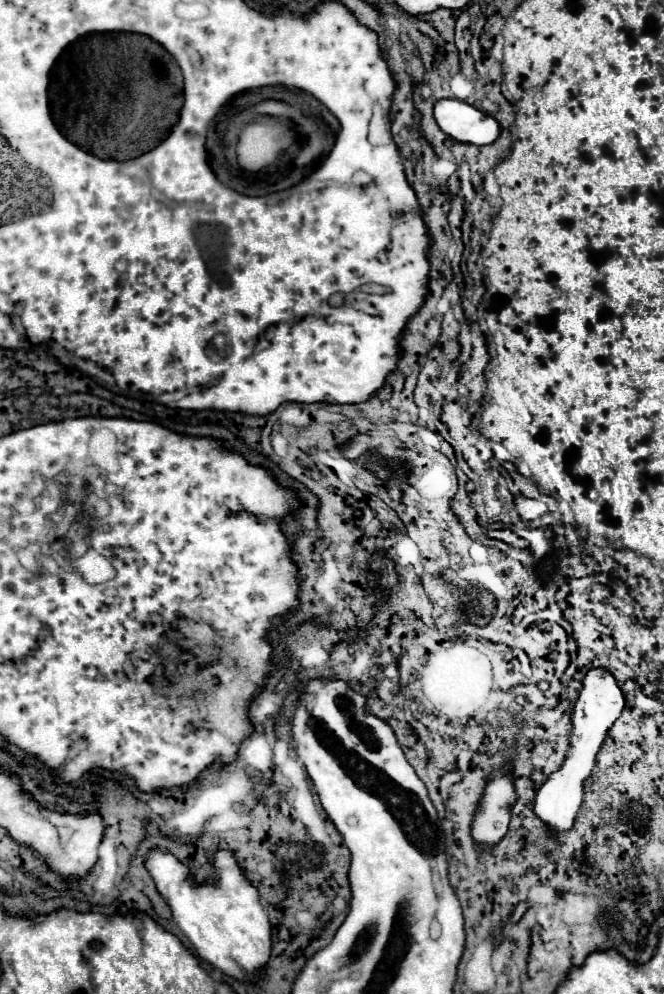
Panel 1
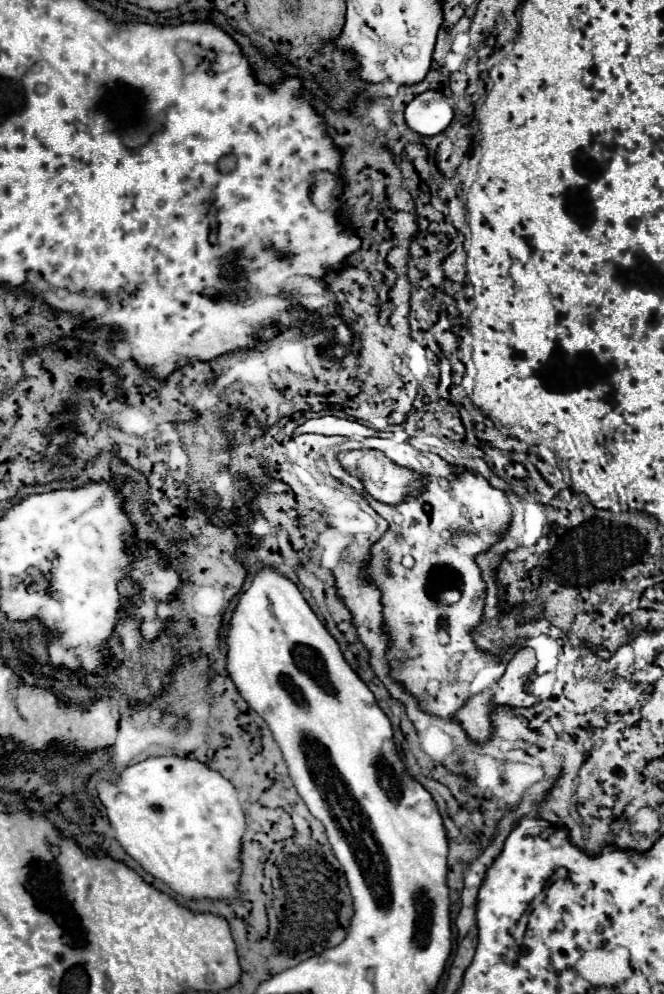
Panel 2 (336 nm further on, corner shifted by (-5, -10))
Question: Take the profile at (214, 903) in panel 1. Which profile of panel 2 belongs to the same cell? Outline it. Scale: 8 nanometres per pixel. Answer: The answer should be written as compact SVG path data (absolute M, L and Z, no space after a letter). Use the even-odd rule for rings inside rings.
M152 756L124 768L112 780L98 780L96 792L98 800L106 808L106 816L116 832L116 840L146 872L166 882L184 898L230 900L238 896L238 854L246 820L234 786L216 770L190 756Z

